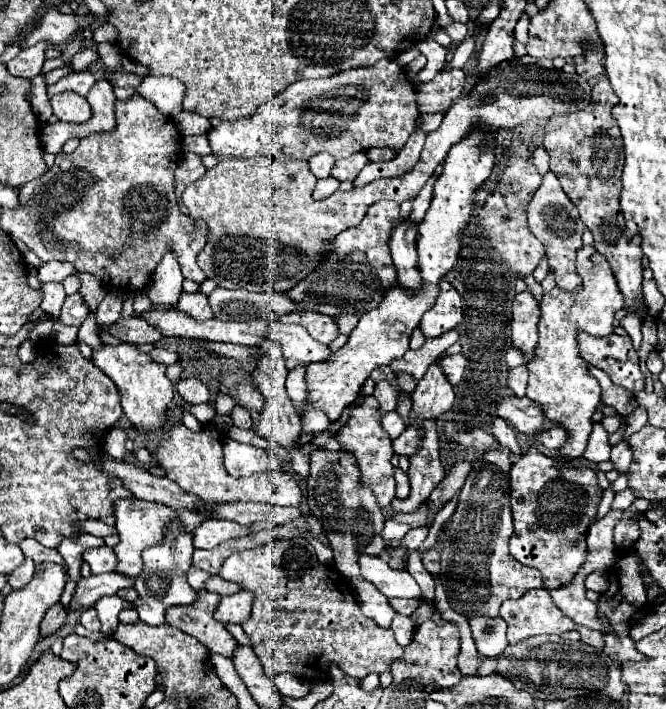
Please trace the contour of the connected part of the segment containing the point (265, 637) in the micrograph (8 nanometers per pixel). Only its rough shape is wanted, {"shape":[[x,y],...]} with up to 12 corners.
{"shape":[[302,538],[234,552],[266,674],[390,672],[390,628]]}

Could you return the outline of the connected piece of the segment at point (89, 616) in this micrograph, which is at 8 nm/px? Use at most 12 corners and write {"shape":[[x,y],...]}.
{"shape":[[94,608],[82,610],[80,624],[90,630],[100,630],[100,620]]}

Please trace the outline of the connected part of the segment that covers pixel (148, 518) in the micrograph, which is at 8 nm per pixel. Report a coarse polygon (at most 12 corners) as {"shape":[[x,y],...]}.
{"shape":[[118,500],[114,572],[138,576],[142,550],[162,542],[170,520],[186,532],[206,516],[144,500]]}

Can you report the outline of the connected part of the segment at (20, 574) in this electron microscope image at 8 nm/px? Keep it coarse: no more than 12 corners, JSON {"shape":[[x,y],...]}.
{"shape":[[34,562],[18,566],[8,578],[12,590],[22,590],[34,574]]}

